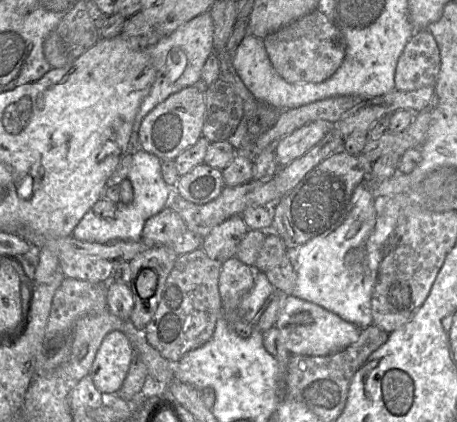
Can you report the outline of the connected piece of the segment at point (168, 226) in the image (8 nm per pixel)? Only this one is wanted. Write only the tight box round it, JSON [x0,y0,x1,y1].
[142,206,187,246]

